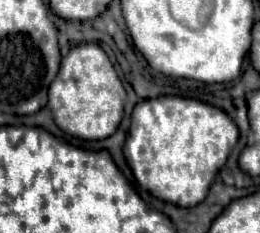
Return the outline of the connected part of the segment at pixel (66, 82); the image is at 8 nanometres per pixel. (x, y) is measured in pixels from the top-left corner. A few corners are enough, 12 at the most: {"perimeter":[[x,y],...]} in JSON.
{"perimeter":[[95,43],[69,51],[49,89],[61,131],[111,137],[125,89]]}

